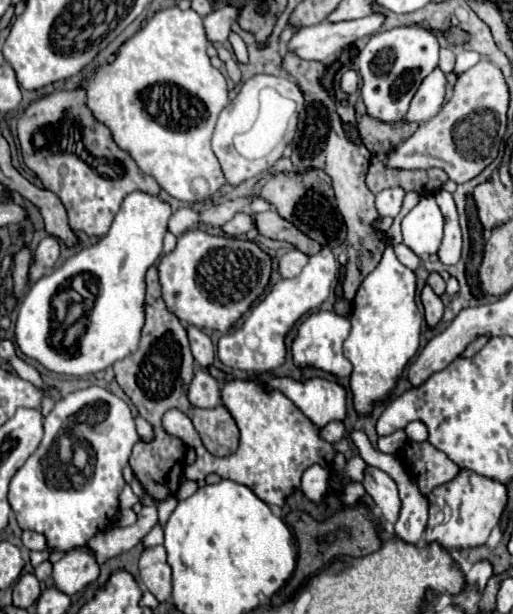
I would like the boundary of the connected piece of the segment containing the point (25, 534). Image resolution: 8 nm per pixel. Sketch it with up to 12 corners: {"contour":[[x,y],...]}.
{"contour":[[22,531],[22,543],[34,551],[46,551],[44,535]]}

